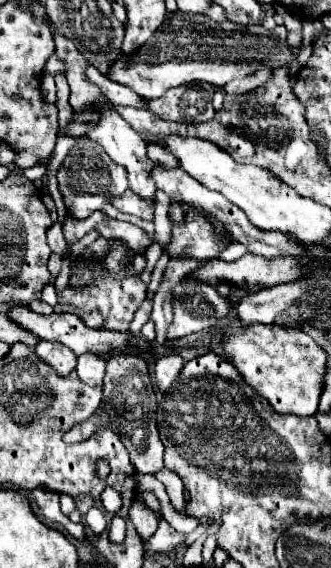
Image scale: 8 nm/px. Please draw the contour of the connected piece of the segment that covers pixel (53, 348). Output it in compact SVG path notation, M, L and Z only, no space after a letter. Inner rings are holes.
M41 340L35 346L35 352L41 360L51 364L61 376L67 376L77 366L77 354L73 354L71 348L65 348L61 342Z

